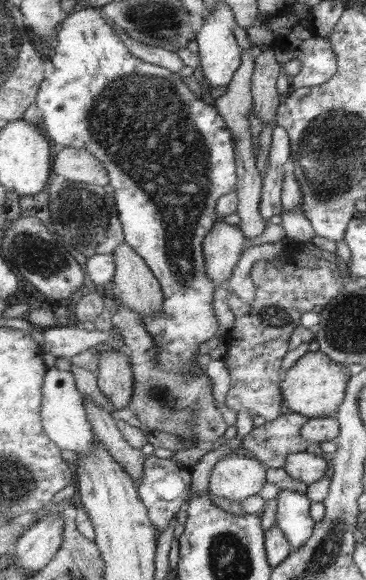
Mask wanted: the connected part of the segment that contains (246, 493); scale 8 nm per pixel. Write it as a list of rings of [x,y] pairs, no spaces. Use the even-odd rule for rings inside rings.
[[[233,453],[223,455],[211,473],[209,490],[223,498],[242,502],[257,495],[267,482],[267,466],[255,459]]]

